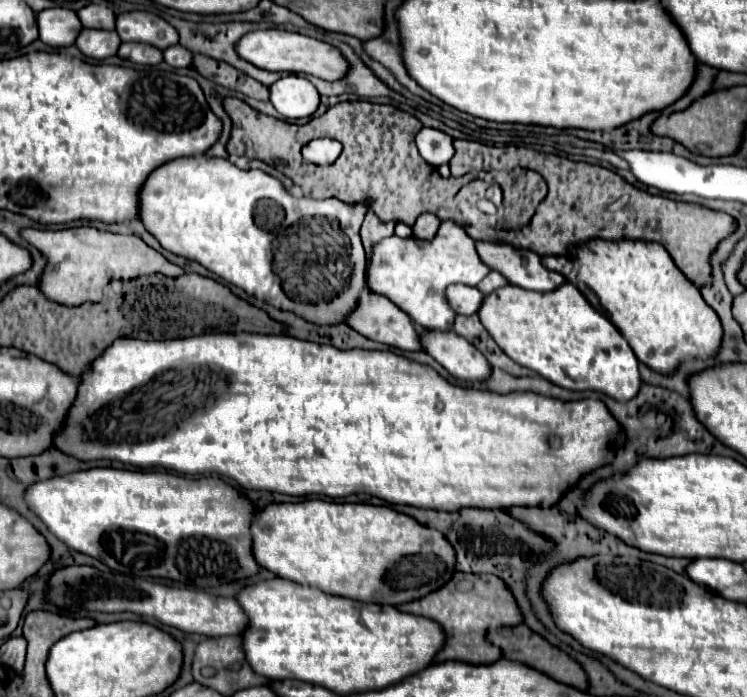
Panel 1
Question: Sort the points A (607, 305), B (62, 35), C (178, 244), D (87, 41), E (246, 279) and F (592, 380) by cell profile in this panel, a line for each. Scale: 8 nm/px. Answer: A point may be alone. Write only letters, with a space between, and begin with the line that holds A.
A
B
C E
D
F

